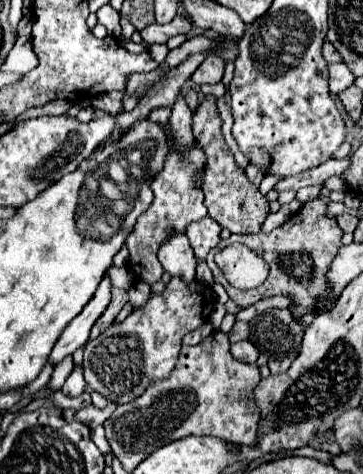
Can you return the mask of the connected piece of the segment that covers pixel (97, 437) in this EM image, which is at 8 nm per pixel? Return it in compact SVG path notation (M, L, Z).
M102 425L91 429L91 439L97 445L103 455L111 451L111 447L105 436L105 429Z

